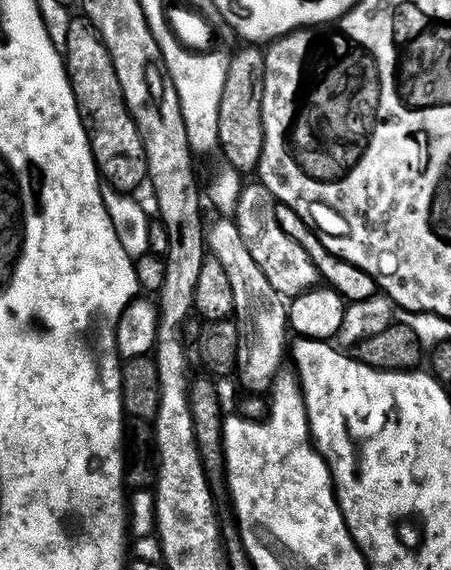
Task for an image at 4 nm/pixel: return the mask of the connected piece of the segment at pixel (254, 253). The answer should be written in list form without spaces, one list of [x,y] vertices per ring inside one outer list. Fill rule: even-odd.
[[[259,181],[253,183],[241,188],[234,222],[242,234],[242,241],[246,242],[250,257],[257,262],[270,285],[286,299],[296,298],[319,284],[320,272],[309,254],[278,225],[277,201],[270,191]]]

